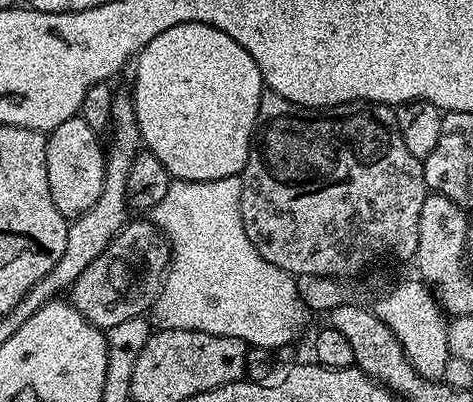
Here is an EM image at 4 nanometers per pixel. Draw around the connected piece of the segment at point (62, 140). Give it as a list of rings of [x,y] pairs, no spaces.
[[[78,116],[63,120],[59,128],[48,131],[45,147],[47,148],[47,184],[51,188],[51,200],[55,200],[55,208],[72,220],[78,214],[87,212],[91,204],[99,200],[99,192],[103,192],[103,176],[105,175],[105,150],[97,143],[98,131],[91,128],[89,118]]]

